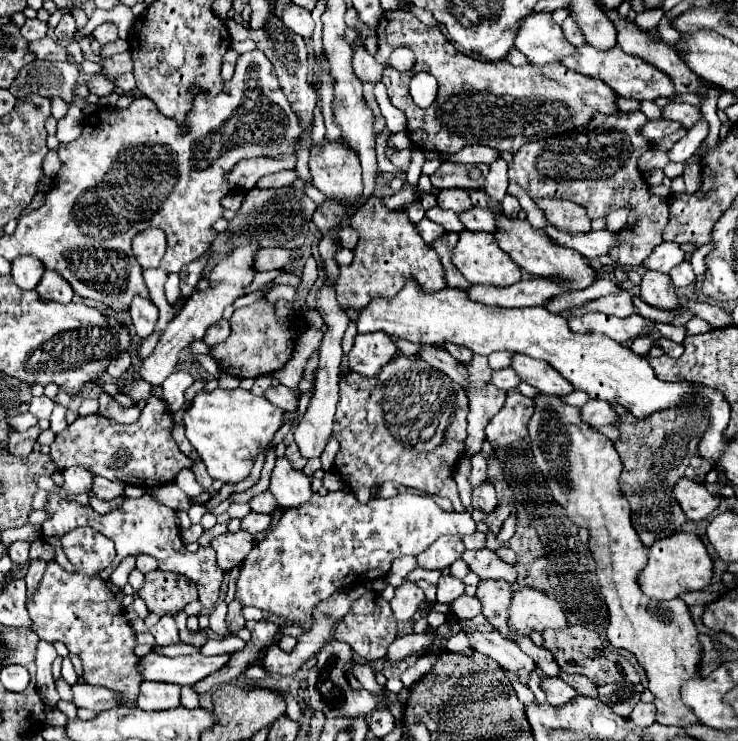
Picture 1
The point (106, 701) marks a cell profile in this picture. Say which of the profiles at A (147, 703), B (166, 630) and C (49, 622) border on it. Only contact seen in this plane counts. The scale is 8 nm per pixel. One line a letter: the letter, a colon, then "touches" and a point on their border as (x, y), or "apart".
A: apart
B: apart
C: touches (105, 688)

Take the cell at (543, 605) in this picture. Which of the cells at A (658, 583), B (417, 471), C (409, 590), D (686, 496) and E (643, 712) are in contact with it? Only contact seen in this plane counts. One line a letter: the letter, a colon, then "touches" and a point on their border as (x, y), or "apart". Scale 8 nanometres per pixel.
A: apart
B: apart
C: apart
D: apart
E: apart

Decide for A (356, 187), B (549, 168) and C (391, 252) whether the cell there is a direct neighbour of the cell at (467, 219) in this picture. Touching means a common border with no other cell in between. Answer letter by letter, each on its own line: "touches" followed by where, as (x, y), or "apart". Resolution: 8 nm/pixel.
A: apart
B: apart
C: apart

